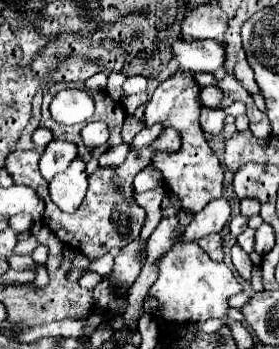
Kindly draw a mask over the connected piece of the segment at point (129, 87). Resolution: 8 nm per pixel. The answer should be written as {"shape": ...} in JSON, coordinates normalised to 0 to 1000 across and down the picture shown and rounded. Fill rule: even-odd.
{"shape":[[[459,221],[452,238],[437,244],[437,255],[452,272],[480,272],[480,266],[523,261],[523,238],[530,238],[523,221]]]}

